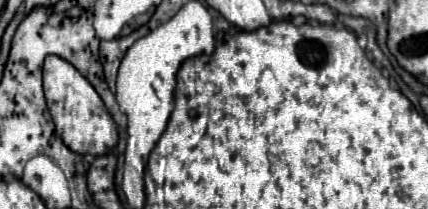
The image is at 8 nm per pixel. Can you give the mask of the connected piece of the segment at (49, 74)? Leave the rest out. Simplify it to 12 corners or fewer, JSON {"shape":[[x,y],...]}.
{"shape":[[49,55],[43,89],[55,131],[71,151],[117,145],[93,85]]}

